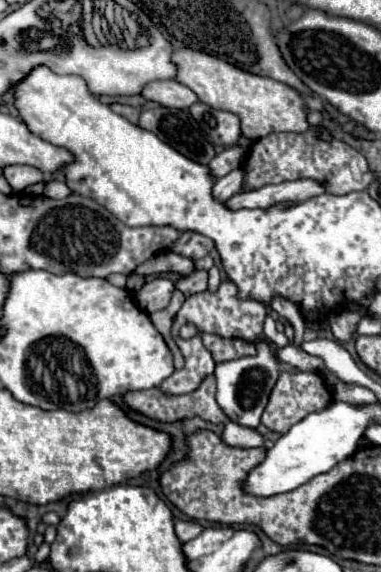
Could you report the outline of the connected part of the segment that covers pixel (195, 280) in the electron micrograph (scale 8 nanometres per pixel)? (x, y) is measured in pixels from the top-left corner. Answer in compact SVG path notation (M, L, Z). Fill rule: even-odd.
M194 270L192 274L182 276L180 280L176 280L174 286L184 296L190 296L190 294L196 294L196 292L204 292L206 290L206 282L208 282L208 272L206 270Z

